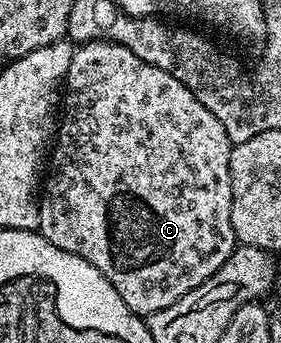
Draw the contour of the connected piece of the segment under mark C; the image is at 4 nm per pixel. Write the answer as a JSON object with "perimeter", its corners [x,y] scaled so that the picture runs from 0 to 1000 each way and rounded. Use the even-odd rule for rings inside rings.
{"perimeter":[[[381,111],[324,114],[267,134],[263,163],[242,190],[242,213],[228,233],[228,274],[214,289],[214,356],[199,370],[199,414],[171,464],[178,513],[160,513],[157,554],[135,595],[135,673],[185,714],[228,726],[242,738],[278,743],[313,761],[384,822],[427,854],[441,889],[480,918],[530,924],[569,901],[598,901],[641,866],[655,866],[683,843],[698,843],[811,749],[840,717],[826,668],[826,516],[819,513],[819,443],[826,420],[790,356],[769,344],[662,251],[626,224],[584,213],[584,201],[512,181],[470,143]]]}

